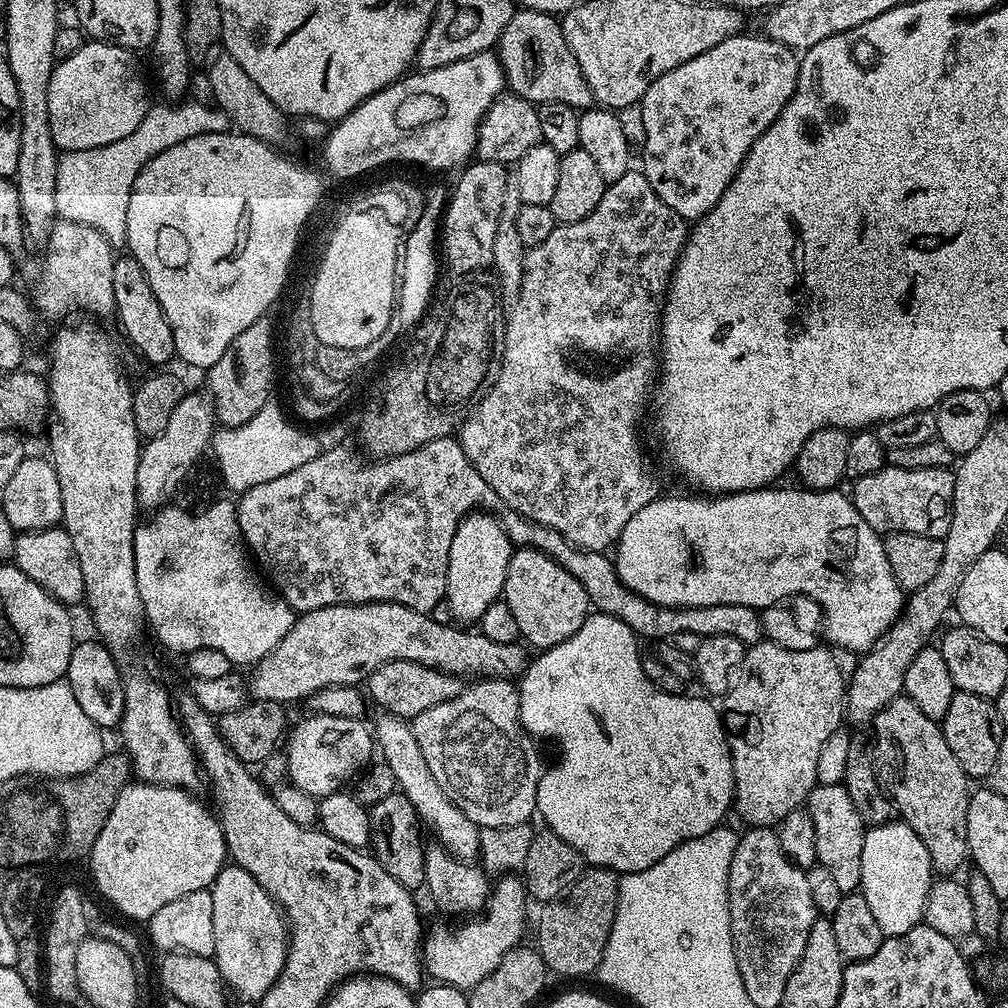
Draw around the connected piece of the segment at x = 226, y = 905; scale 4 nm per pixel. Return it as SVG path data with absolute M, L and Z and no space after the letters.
M225 866L211 889L214 898L214 957L220 977L244 1000L258 1002L274 986L288 953L290 935L281 909L246 874L246 870Z

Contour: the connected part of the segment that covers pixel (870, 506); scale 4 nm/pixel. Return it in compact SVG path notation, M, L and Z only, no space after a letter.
M885 466L874 474L866 474L866 478L858 478L851 485L850 499L875 532L909 532L943 540L950 530L955 481L948 468L906 470Z

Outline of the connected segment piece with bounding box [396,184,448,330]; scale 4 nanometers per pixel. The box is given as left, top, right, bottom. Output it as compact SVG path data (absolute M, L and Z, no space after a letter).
M432 184L423 189L424 206L418 222L408 232L406 256L400 263L396 319L403 329L408 330L418 323L425 314L438 276L438 231L443 212L447 207L448 188L442 184Z

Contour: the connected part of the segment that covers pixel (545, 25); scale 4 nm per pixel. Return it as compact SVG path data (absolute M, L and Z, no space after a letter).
M529 8L513 11L500 35L498 55L507 87L523 100L537 106L562 102L577 110L593 107L590 86L566 42L561 21L553 13Z

